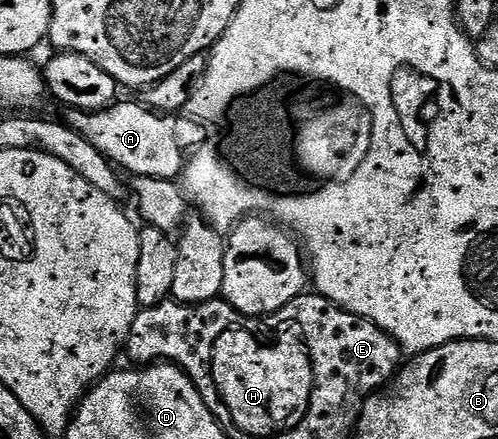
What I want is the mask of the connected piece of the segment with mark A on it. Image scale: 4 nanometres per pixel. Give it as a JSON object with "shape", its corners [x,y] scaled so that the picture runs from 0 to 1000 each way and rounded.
{"shape":[[[231,232],[227,244],[211,244],[207,253],[143,251],[137,278],[171,317],[185,321],[185,330],[201,339],[231,383],[261,390],[263,401],[355,410],[369,387],[369,351],[343,273],[283,232],[245,232]]]}

